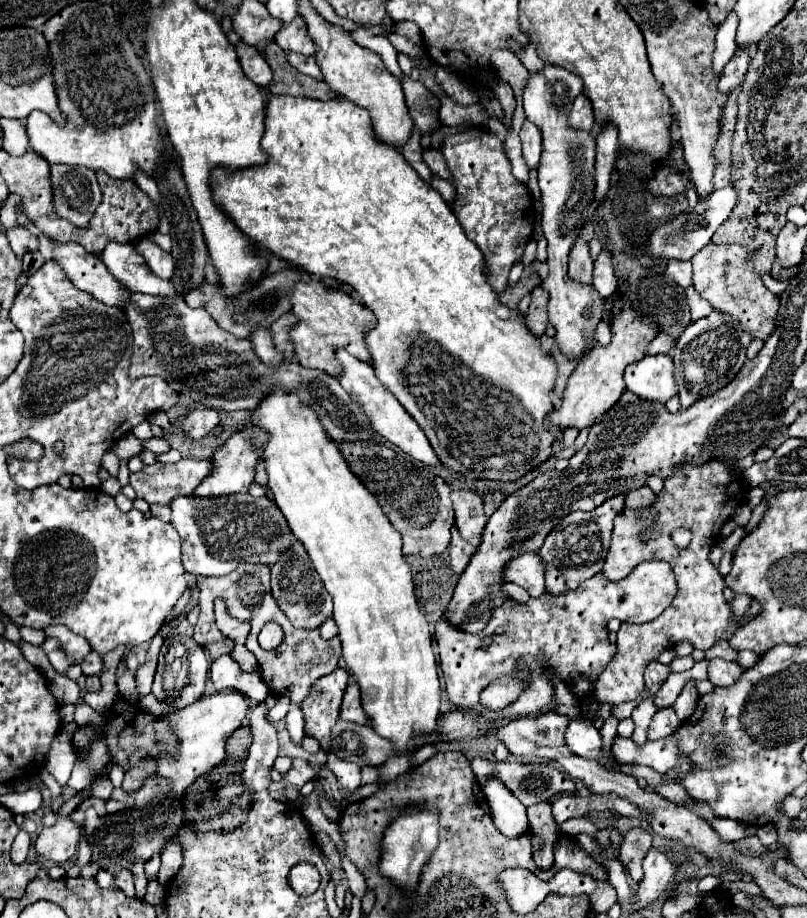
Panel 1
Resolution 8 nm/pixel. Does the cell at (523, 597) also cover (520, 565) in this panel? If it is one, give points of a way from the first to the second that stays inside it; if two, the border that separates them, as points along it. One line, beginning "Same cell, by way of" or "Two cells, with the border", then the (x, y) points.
Two cells, with the border (503, 582), (511, 582), (521, 586), (521, 588), (529, 592), (531, 597)

